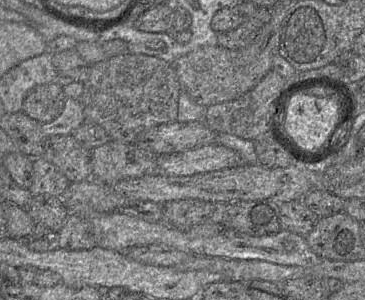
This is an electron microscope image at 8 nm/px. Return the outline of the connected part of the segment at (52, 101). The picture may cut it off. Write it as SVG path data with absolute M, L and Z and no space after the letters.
M56 81L31 88L22 105L22 110L40 124L56 119L63 111L66 95L63 86Z

